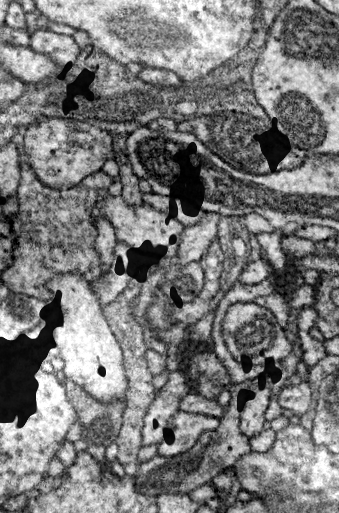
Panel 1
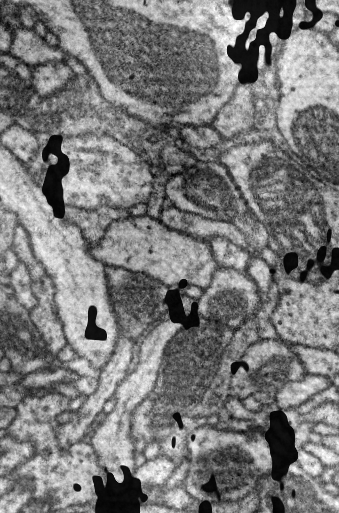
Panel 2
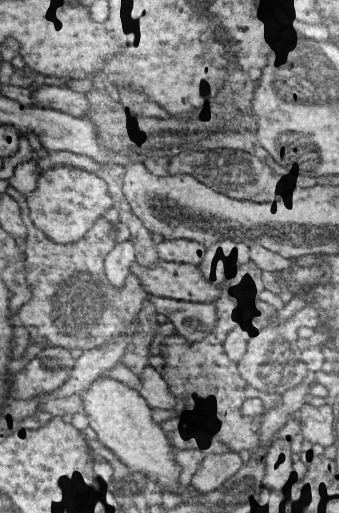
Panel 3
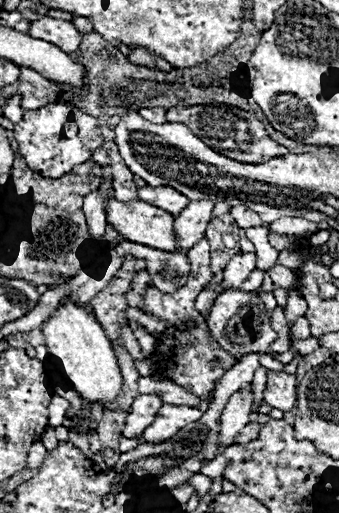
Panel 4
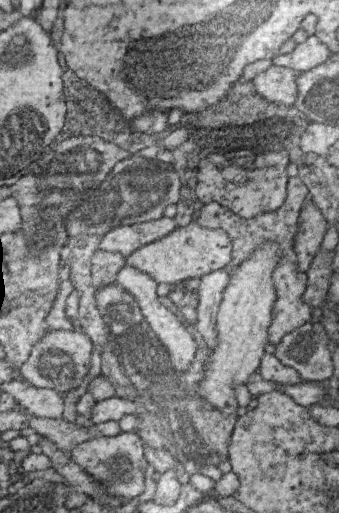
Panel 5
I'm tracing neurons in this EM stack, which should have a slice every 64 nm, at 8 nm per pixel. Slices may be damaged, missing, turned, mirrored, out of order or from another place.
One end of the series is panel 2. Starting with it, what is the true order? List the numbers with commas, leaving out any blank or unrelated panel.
2, 5, 1, 4, 3

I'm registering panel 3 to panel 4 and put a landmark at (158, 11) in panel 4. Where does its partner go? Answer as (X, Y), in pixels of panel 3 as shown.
(152, 65)

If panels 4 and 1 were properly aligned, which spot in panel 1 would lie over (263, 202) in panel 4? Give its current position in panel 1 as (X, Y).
(273, 209)

